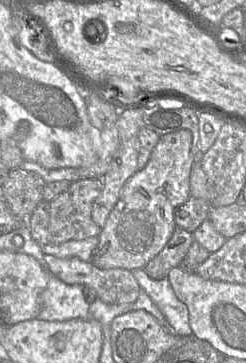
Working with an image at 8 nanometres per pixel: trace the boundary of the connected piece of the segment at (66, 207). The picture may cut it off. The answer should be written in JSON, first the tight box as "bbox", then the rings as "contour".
{"bbox":[49,178,103,244],"contour":[[[87,178],[71,182],[68,189],[49,203],[50,243],[60,244],[70,240],[83,240],[99,236],[102,228],[92,218],[92,205],[103,190],[102,178]]]}

